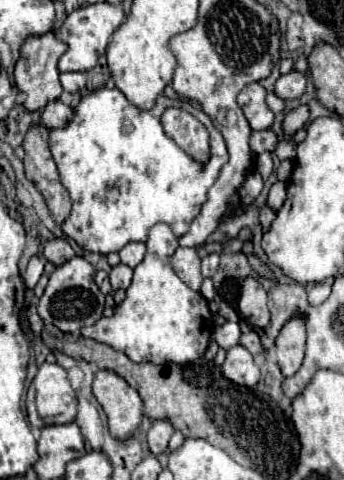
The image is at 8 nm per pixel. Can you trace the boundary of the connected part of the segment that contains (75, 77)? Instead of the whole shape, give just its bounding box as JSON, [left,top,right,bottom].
[61,72,85,92]

